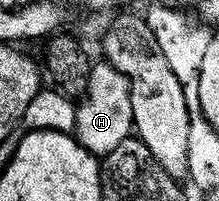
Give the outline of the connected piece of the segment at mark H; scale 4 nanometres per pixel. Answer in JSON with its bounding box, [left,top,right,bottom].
[74,62,134,157]

